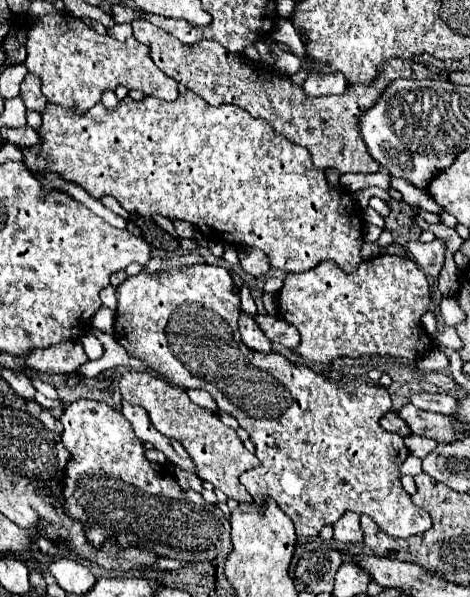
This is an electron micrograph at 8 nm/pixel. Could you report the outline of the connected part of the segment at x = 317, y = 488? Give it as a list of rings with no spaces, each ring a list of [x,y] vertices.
[[[193,264],[161,270],[157,274],[141,270],[137,276],[129,276],[123,284],[119,284],[115,294],[115,340],[131,356],[147,362],[173,386],[185,390],[207,390],[219,410],[237,418],[239,426],[249,432],[251,442],[257,446],[255,454],[261,462],[257,468],[241,476],[241,484],[257,500],[271,496],[295,524],[297,536],[317,536],[325,524],[337,522],[345,512],[371,516],[383,532],[395,538],[409,538],[429,530],[429,514],[411,502],[411,496],[399,482],[399,466],[405,462],[409,450],[401,436],[379,426],[381,416],[391,410],[389,392],[363,380],[329,382],[305,366],[291,364],[281,354],[261,354],[249,350],[241,342],[241,334],[237,330],[241,312],[239,294],[233,290],[233,280],[225,268]]]

